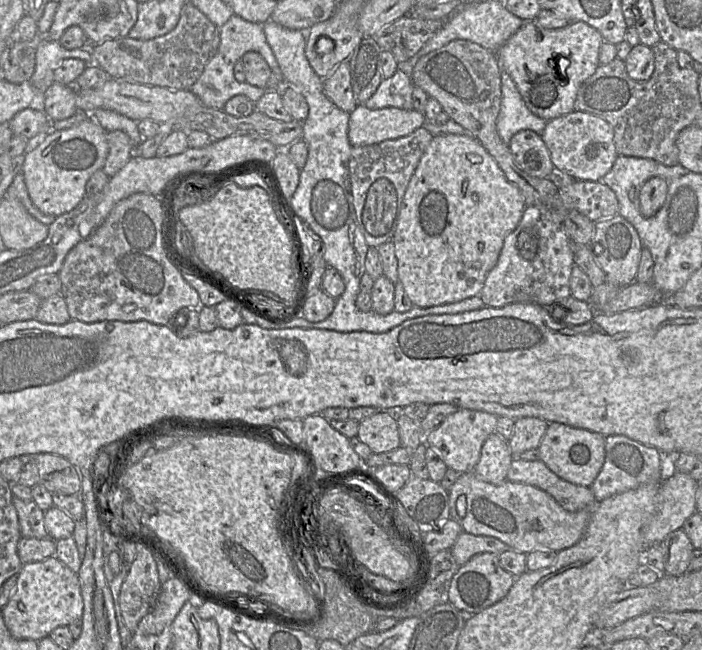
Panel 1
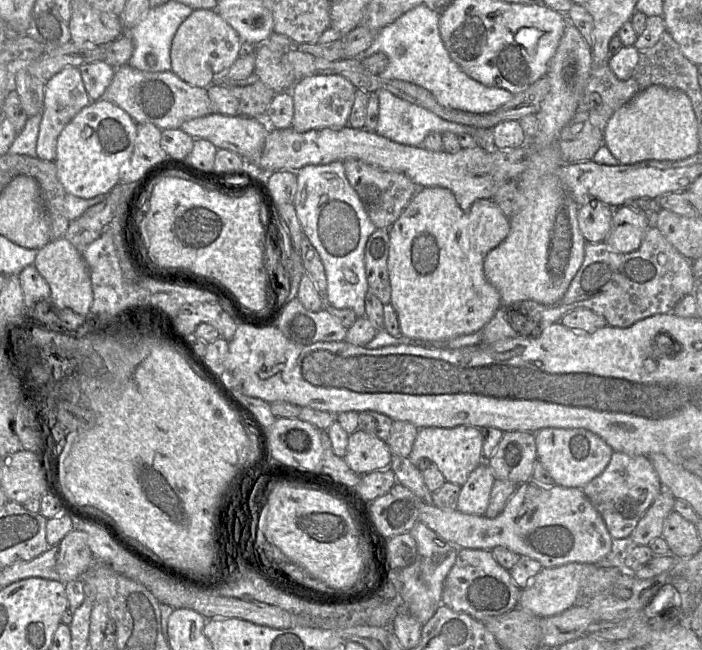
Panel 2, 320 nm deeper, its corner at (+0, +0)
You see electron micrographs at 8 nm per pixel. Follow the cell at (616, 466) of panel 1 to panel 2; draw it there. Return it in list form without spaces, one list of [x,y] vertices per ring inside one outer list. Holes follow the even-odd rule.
[[[614,451],[605,470],[581,490],[599,512],[613,539],[628,538],[661,492],[661,483],[648,456]]]

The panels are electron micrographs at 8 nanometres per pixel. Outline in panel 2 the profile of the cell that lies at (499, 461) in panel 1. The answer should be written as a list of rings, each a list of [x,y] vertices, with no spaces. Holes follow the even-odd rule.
[[[483,460],[461,486],[456,509],[466,514],[484,515],[494,481],[492,470]]]

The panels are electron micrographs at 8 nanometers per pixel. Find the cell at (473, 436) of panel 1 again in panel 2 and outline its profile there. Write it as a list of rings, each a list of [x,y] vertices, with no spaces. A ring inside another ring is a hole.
[[[468,425],[453,428],[425,427],[418,430],[408,458],[416,466],[421,457],[429,459],[437,466],[446,481],[462,486],[470,473],[484,460],[482,445],[482,432],[477,427]]]

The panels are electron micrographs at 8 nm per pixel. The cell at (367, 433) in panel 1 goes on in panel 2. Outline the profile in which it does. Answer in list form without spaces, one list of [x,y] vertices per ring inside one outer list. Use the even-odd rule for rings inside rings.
[[[357,429],[348,436],[344,461],[358,475],[390,467],[392,453],[388,444],[377,436]]]

